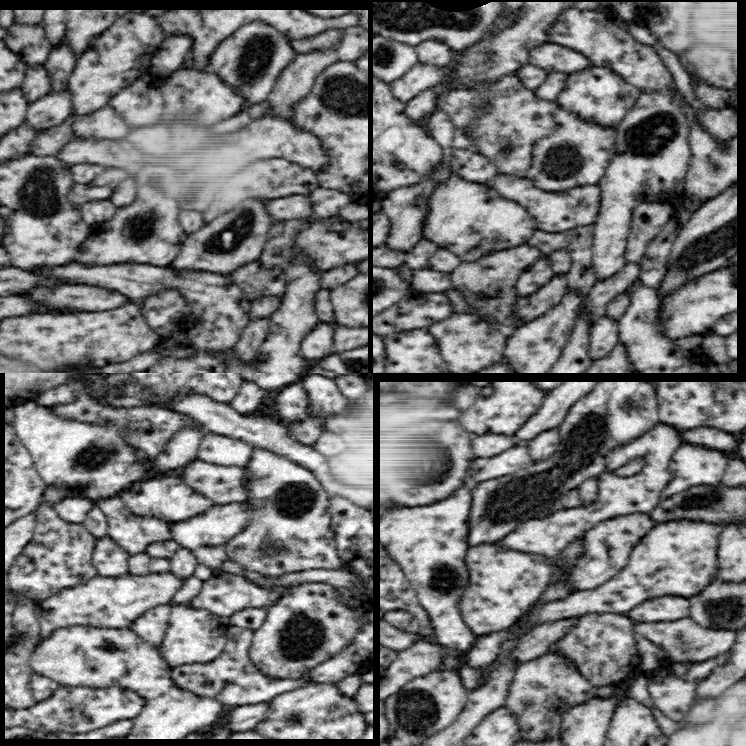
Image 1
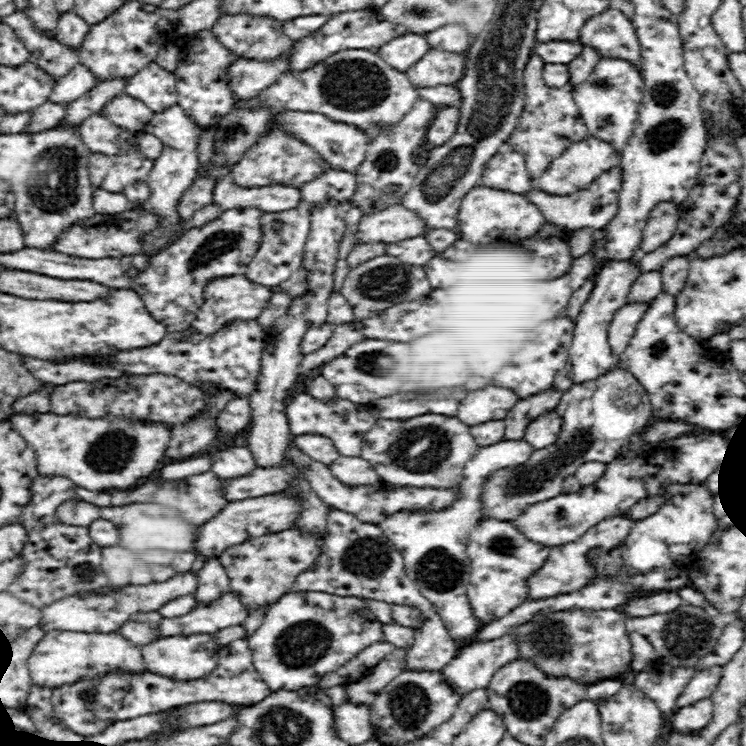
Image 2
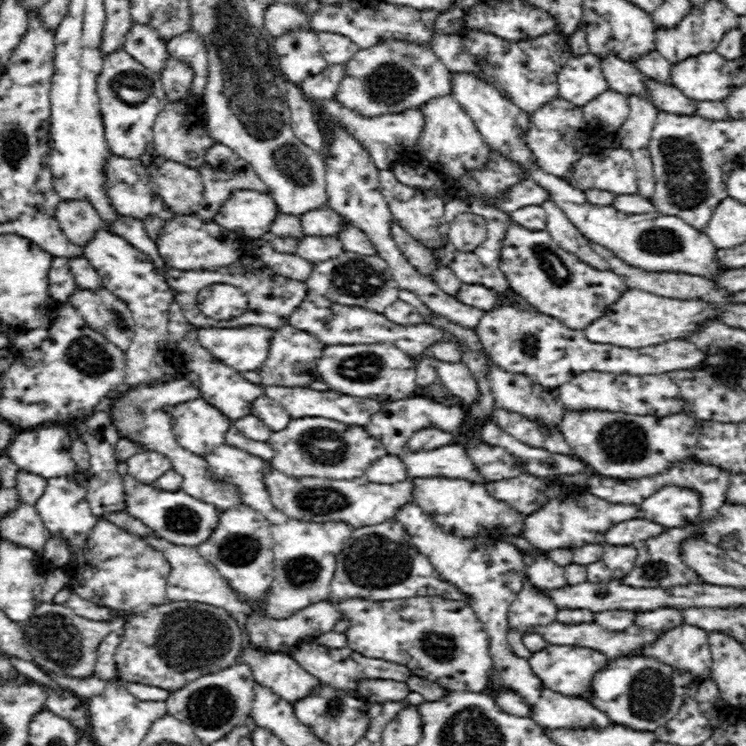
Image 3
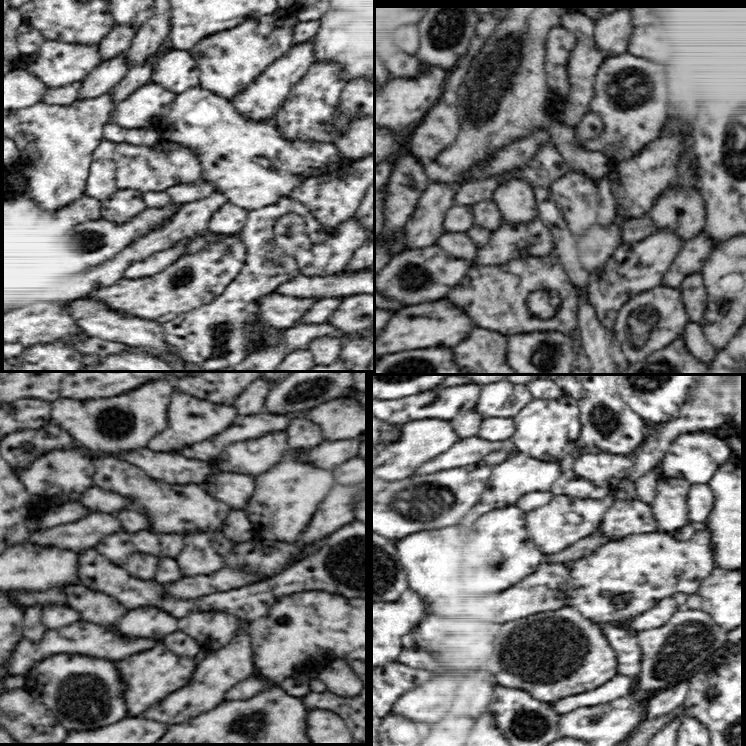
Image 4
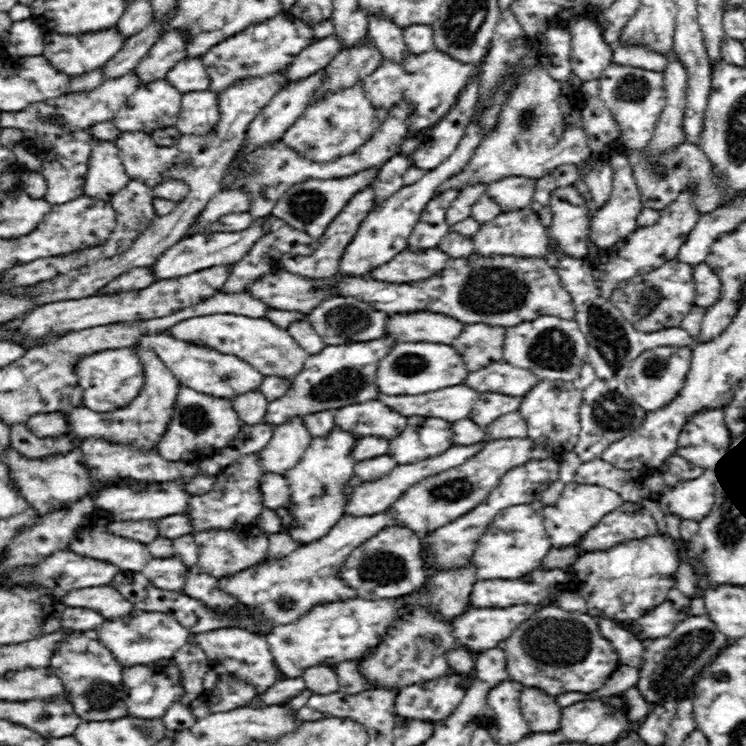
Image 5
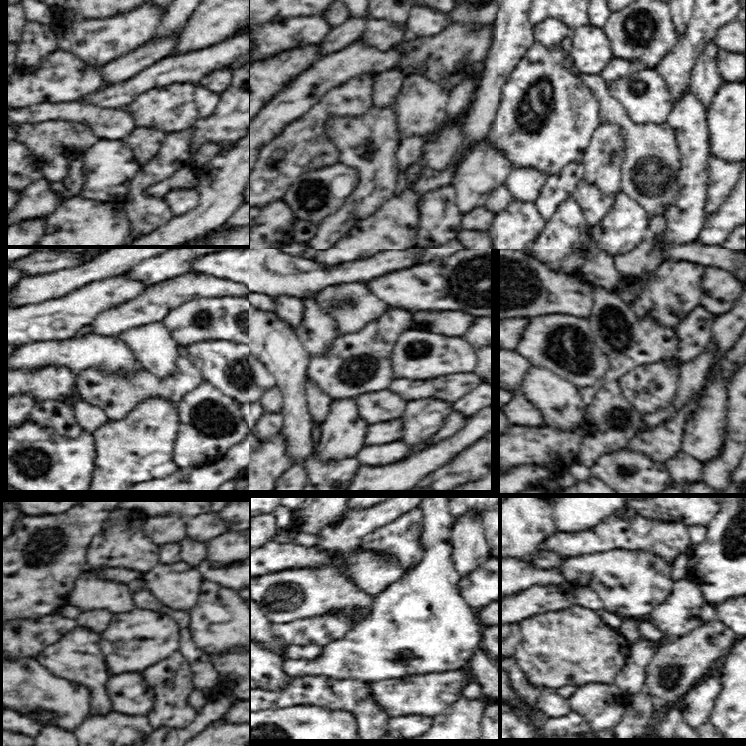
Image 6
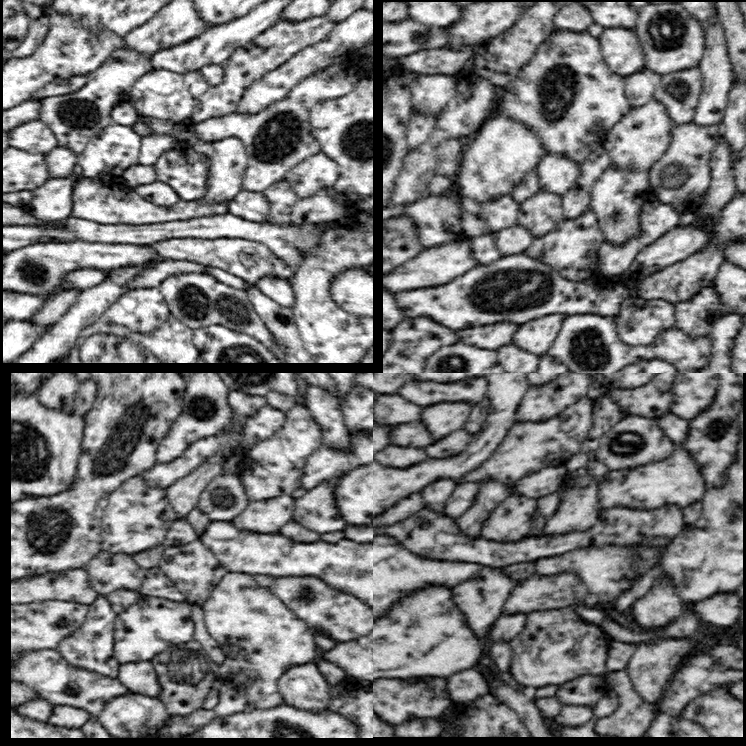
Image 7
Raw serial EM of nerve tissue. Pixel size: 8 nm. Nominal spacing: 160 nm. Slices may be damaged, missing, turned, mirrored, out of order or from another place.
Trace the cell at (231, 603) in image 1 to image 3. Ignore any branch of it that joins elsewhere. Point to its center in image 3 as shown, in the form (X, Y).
(590, 635)

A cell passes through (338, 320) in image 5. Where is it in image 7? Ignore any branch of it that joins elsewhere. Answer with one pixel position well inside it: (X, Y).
(359, 294)

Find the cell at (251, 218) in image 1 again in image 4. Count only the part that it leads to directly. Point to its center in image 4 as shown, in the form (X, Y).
(194, 281)

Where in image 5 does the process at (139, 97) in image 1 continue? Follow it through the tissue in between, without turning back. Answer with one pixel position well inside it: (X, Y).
(189, 75)

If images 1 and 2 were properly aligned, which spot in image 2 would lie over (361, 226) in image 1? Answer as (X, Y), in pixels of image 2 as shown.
(367, 217)

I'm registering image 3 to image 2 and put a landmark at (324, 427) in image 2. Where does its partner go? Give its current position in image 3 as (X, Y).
(421, 427)

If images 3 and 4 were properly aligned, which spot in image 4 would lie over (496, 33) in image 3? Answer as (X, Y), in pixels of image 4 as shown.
(248, 26)

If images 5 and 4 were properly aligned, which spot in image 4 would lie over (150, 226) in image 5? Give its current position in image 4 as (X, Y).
(149, 224)

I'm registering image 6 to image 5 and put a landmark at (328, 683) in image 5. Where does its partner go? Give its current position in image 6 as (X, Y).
(318, 667)

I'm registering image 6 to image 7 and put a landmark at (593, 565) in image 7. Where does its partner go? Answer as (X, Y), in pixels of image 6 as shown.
(604, 576)

